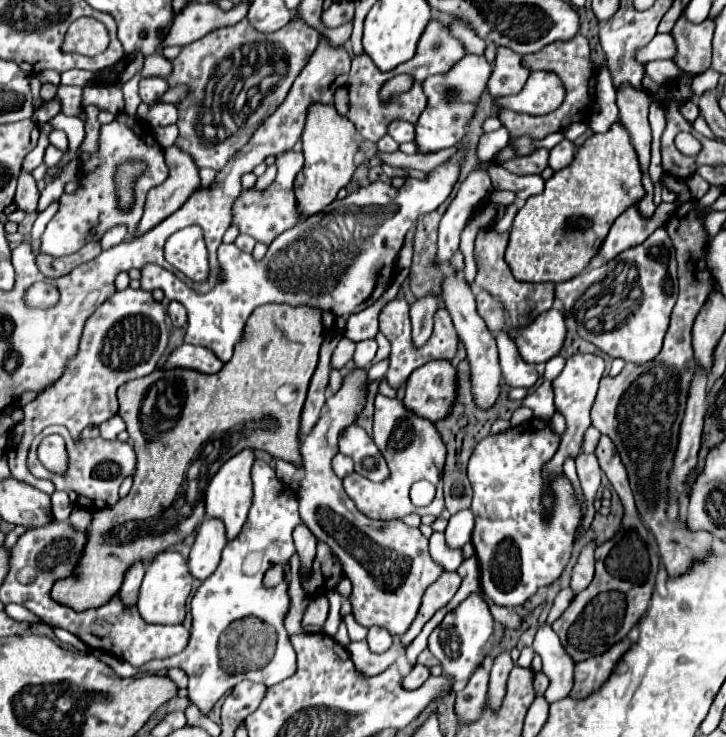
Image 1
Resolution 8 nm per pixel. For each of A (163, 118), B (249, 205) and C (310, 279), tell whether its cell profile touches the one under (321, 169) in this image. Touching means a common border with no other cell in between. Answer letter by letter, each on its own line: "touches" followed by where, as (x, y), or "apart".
A: apart
B: touches (294, 185)
C: touches (318, 211)

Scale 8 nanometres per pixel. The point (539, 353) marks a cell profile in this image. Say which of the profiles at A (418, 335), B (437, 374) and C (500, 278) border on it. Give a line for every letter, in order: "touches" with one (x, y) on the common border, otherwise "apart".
A: apart
B: apart
C: touches (532, 321)

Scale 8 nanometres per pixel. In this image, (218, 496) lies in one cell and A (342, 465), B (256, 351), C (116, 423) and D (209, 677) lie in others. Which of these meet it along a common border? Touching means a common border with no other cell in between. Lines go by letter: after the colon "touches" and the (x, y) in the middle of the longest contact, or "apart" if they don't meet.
A: apart
B: touches (217, 471)
C: apart
D: touches (251, 502)

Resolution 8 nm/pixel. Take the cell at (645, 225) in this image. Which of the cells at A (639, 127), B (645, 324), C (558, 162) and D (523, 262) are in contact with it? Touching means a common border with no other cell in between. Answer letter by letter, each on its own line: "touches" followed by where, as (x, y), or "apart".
A: touches (645, 214)
B: touches (633, 245)
C: apart
D: touches (613, 222)

